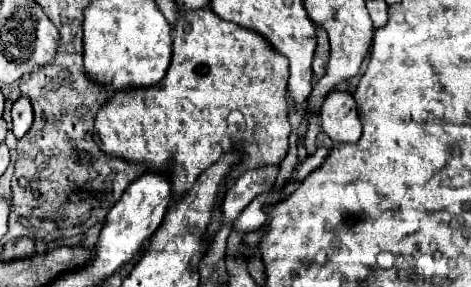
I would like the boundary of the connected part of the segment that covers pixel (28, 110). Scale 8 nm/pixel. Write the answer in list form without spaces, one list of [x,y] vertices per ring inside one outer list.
[[[20,96],[12,106],[12,132],[16,138],[22,138],[32,126],[34,114],[28,96]]]

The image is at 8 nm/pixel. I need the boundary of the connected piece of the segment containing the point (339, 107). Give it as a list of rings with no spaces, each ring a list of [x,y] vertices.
[[[330,92],[322,104],[322,130],[334,142],[356,144],[362,136],[362,122],[356,112],[356,104],[352,94],[348,92]]]

